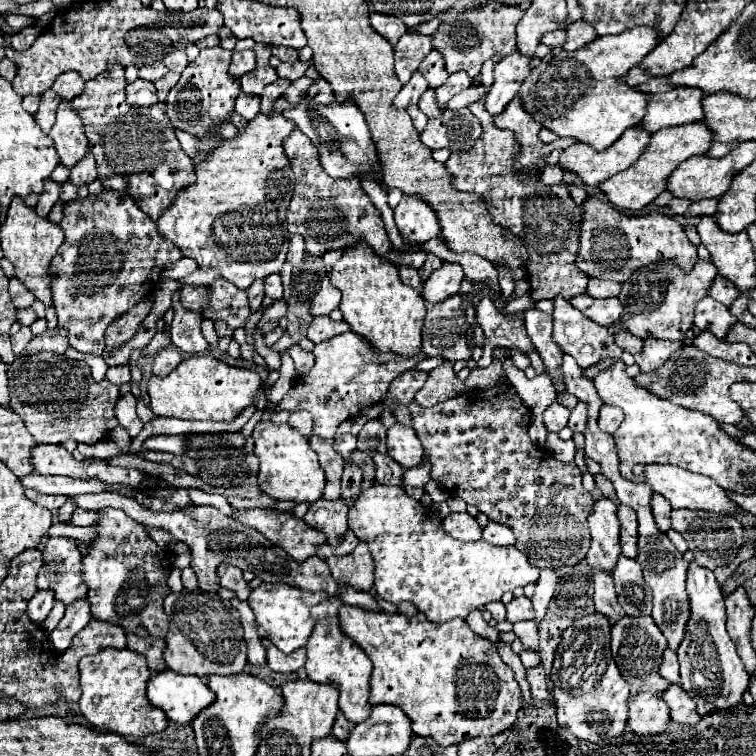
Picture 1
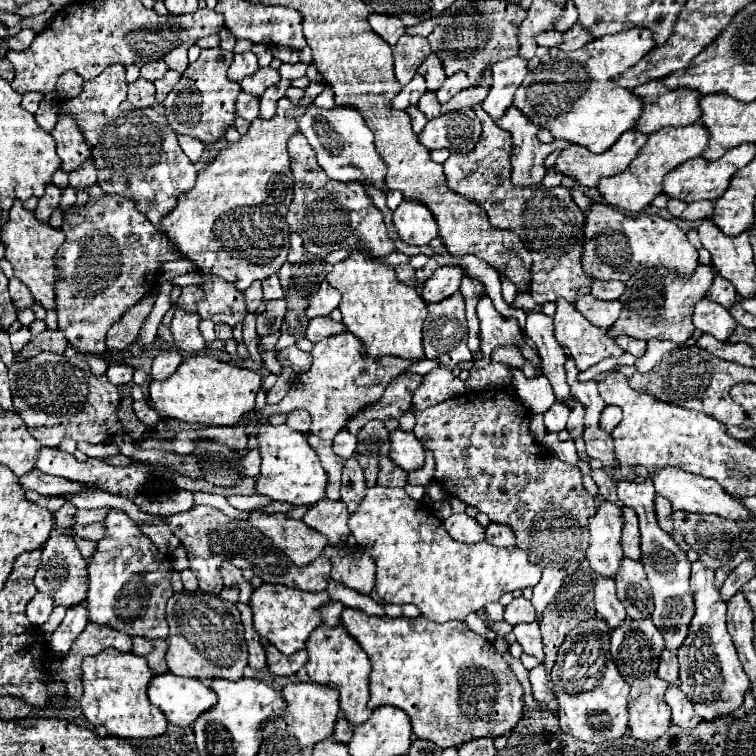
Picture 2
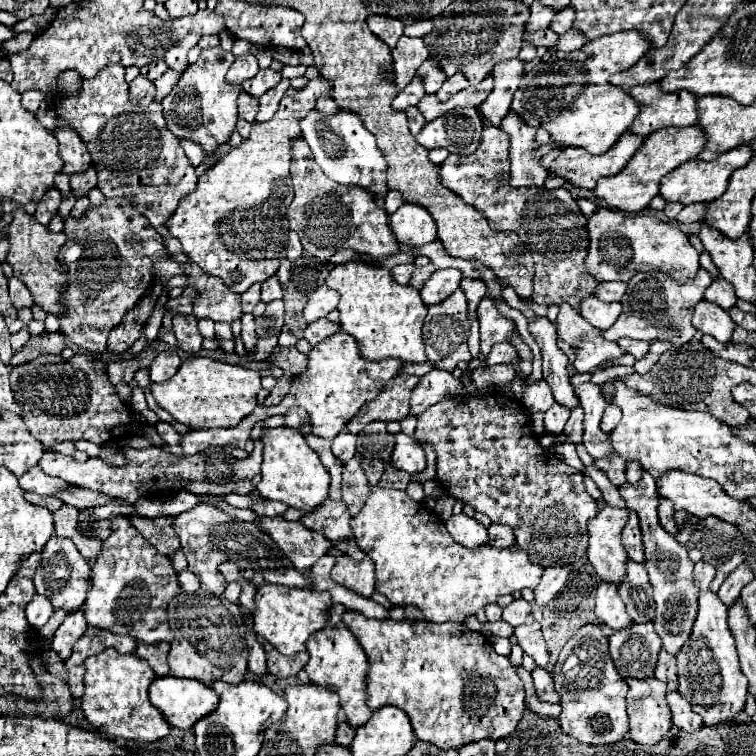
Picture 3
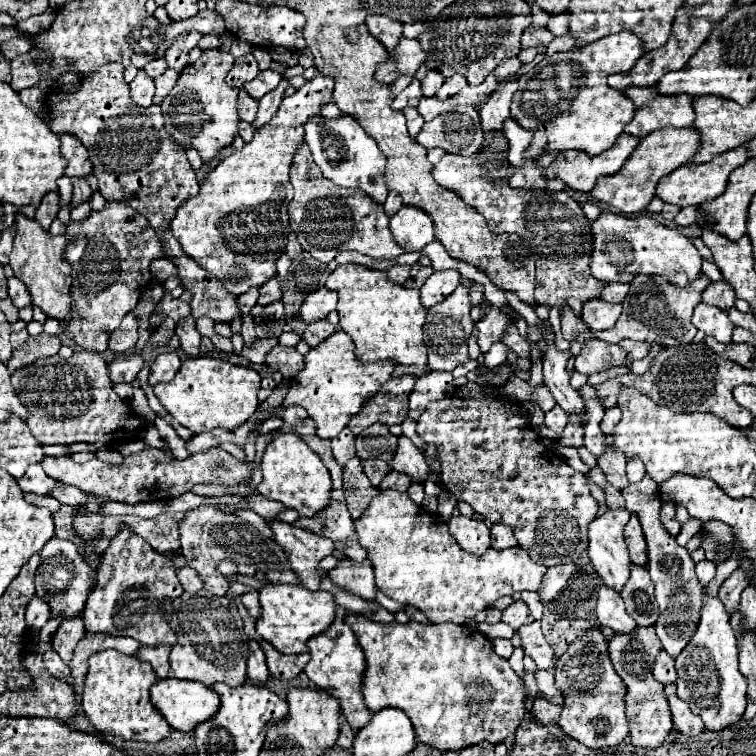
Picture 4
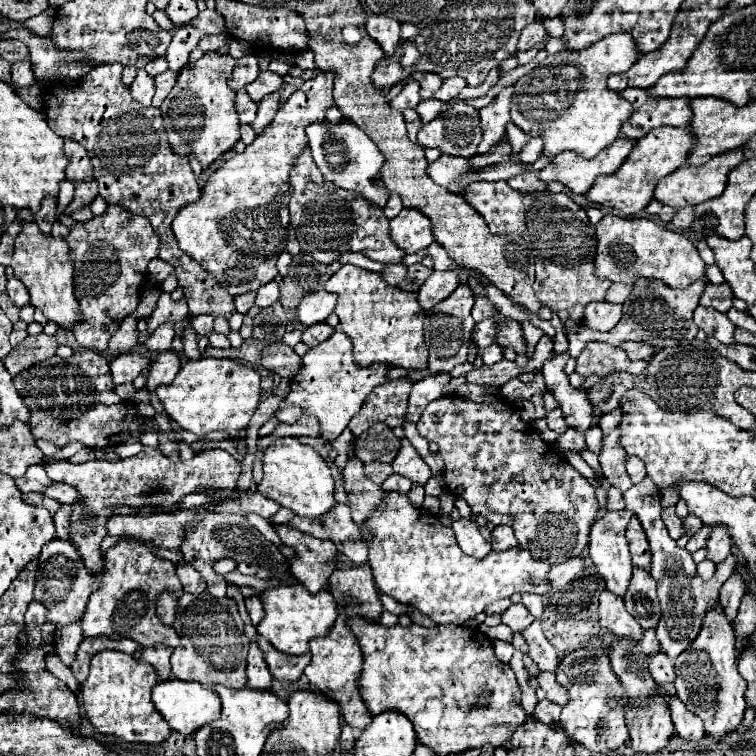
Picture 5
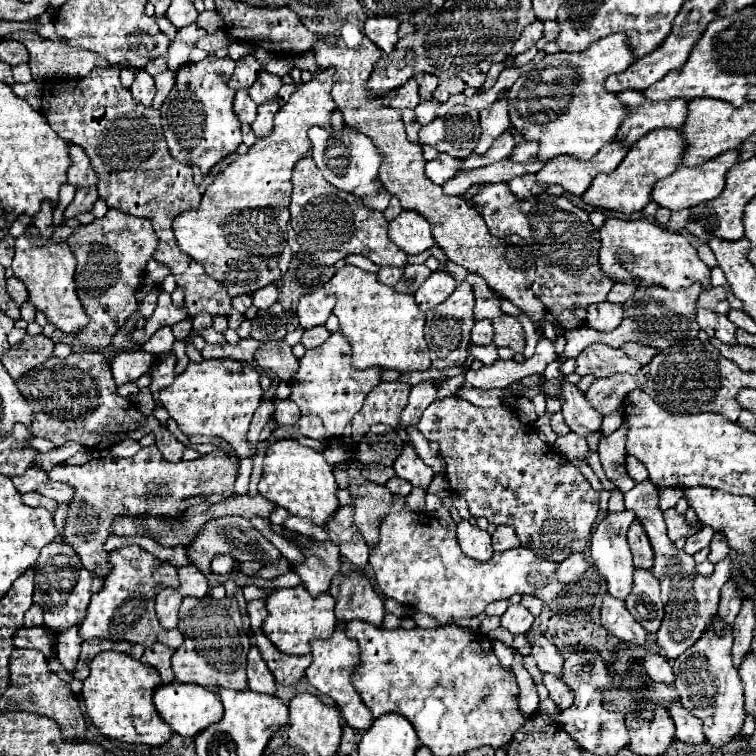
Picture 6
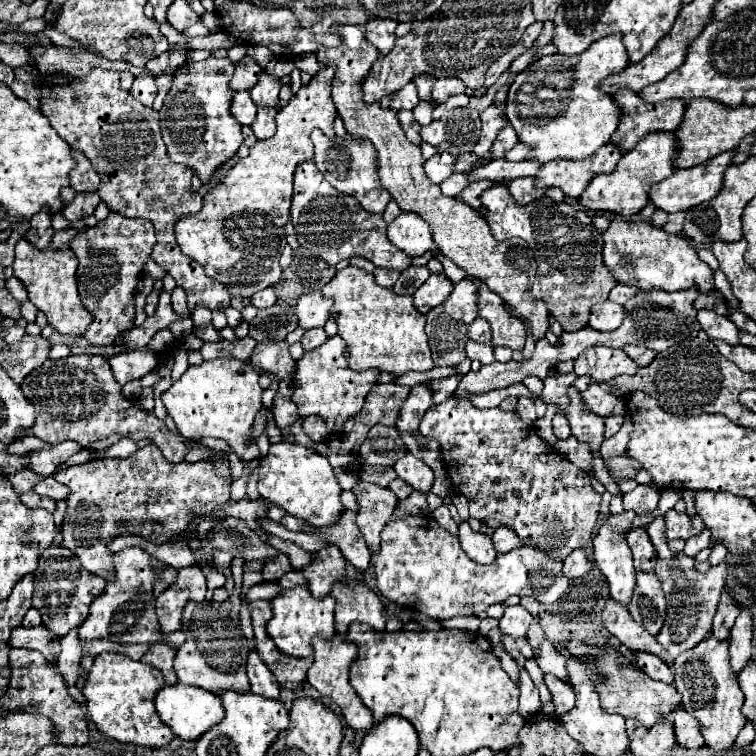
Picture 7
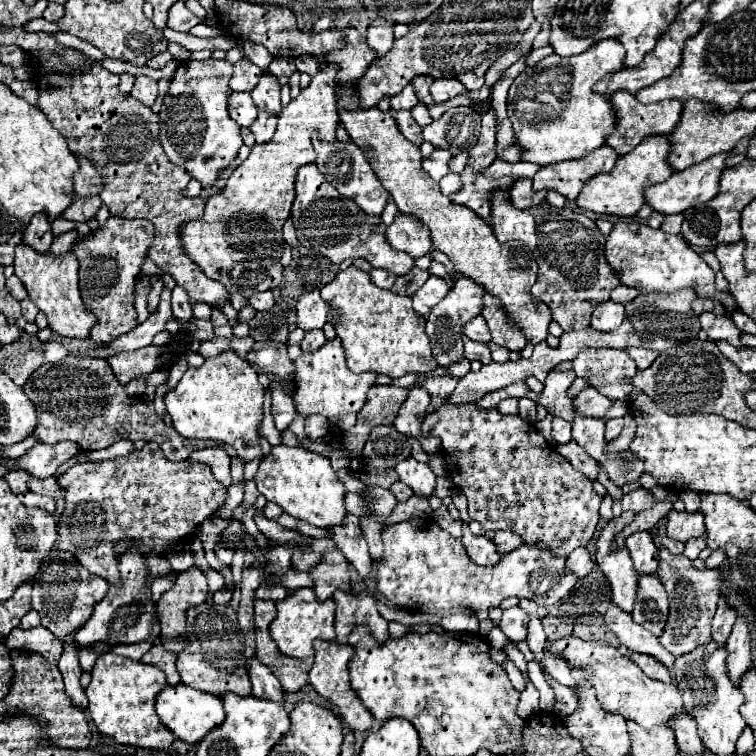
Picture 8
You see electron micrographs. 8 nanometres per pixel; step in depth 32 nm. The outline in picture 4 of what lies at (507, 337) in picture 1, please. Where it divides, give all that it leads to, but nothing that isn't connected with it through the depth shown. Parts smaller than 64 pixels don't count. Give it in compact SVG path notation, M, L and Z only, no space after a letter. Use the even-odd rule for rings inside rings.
M486 303L485 306L488 309L486 318L482 318L476 328L478 328L478 346L482 352L488 352L488 348L494 344L494 342L500 342L502 334L506 332L508 324L510 324L510 318L504 316L498 308L492 308L491 304Z

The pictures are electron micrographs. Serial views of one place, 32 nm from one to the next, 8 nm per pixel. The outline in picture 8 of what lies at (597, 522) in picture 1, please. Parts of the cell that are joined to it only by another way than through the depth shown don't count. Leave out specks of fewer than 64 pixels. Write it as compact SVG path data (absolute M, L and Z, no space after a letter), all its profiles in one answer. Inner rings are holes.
M622 512L620 518L612 518L600 538L596 540L596 564L606 574L612 586L612 602L632 614L636 588L638 588L638 572L632 568L632 558L628 548L614 550L614 536L616 532L624 530L634 520L634 512Z

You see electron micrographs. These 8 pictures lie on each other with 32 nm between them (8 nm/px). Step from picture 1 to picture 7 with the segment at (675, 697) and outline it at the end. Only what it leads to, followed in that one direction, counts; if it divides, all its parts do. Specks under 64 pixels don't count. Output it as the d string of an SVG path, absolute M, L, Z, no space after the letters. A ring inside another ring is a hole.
M678 708L670 714L670 722L674 726L676 732L676 742L684 748L702 748L704 746L704 738L700 736L700 724L696 718L692 718L686 710Z

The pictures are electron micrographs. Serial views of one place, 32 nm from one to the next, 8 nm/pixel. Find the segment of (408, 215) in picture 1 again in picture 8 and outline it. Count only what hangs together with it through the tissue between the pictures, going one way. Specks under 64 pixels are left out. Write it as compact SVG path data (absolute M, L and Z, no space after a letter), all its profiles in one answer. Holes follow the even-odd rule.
M398 214L386 230L386 240L392 248L402 250L414 258L420 258L432 250L432 240L428 228L424 228L416 218Z

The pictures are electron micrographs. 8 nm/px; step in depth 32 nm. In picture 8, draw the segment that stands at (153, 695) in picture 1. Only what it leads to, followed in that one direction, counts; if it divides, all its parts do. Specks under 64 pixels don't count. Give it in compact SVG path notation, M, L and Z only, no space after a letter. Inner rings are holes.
M184 684L178 686L166 686L160 696L156 698L156 714L162 720L162 724L182 742L198 744L212 728L218 728L224 722L224 706L218 696L210 696L206 692L188 688Z

